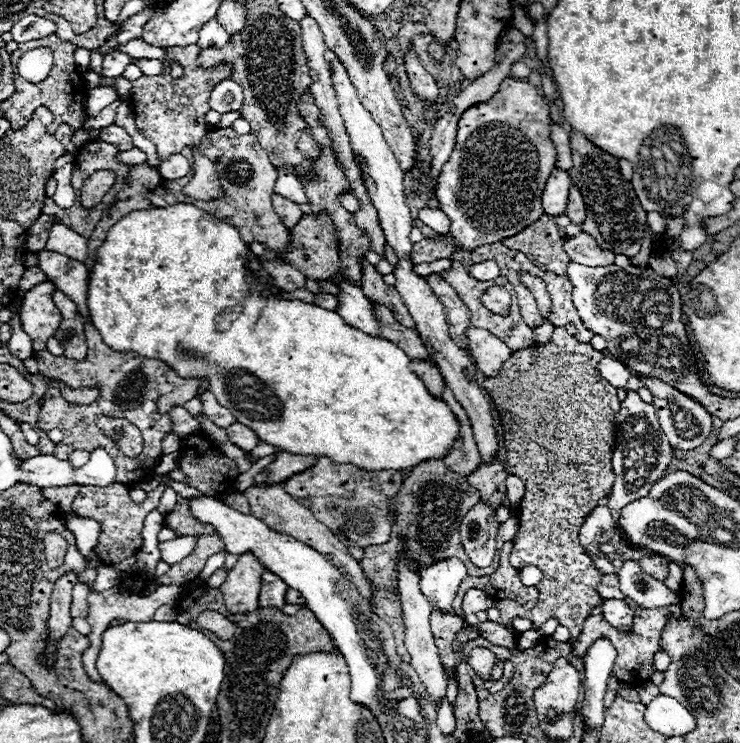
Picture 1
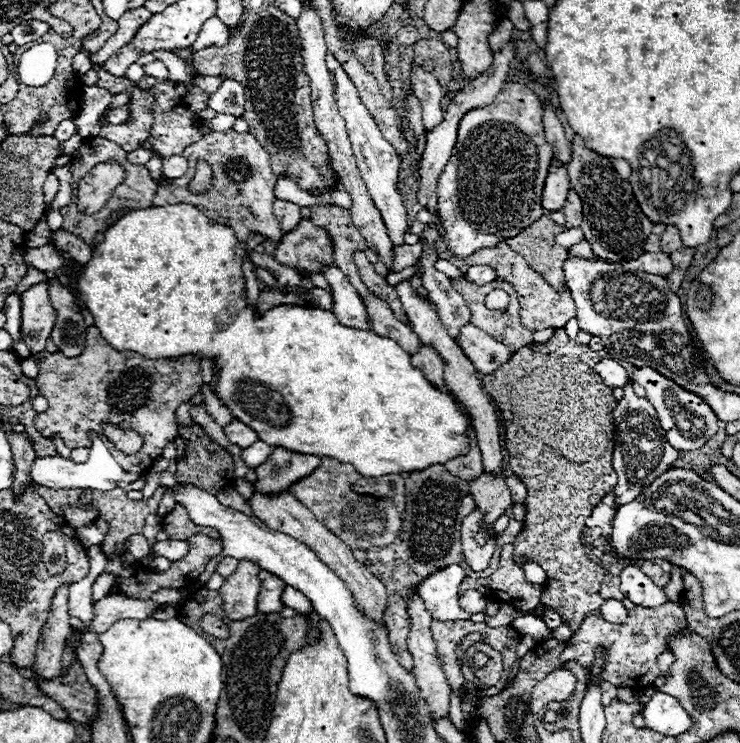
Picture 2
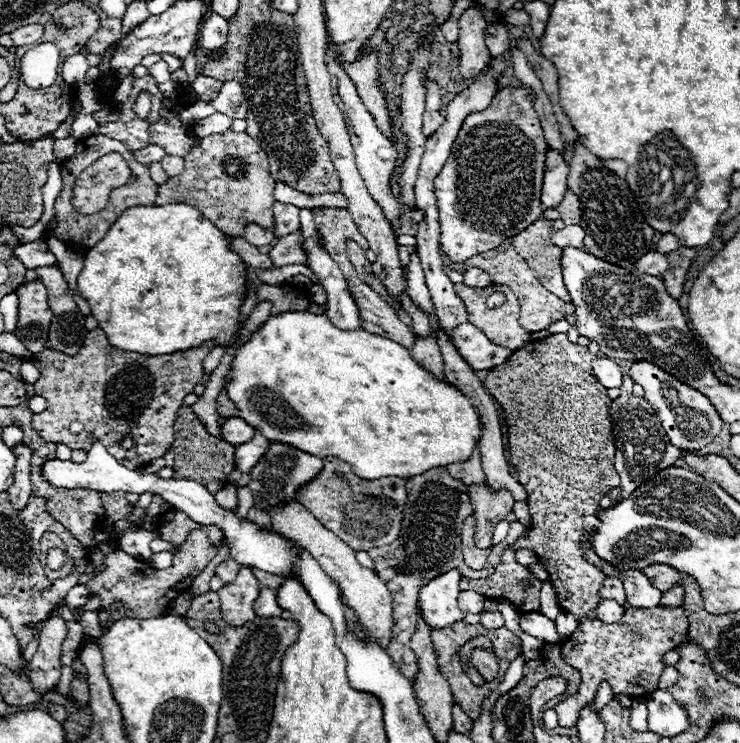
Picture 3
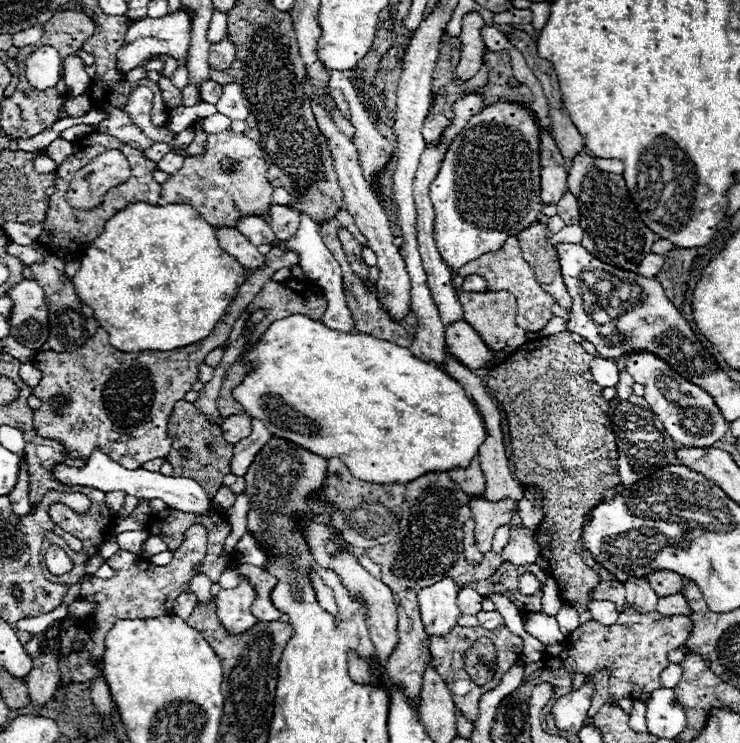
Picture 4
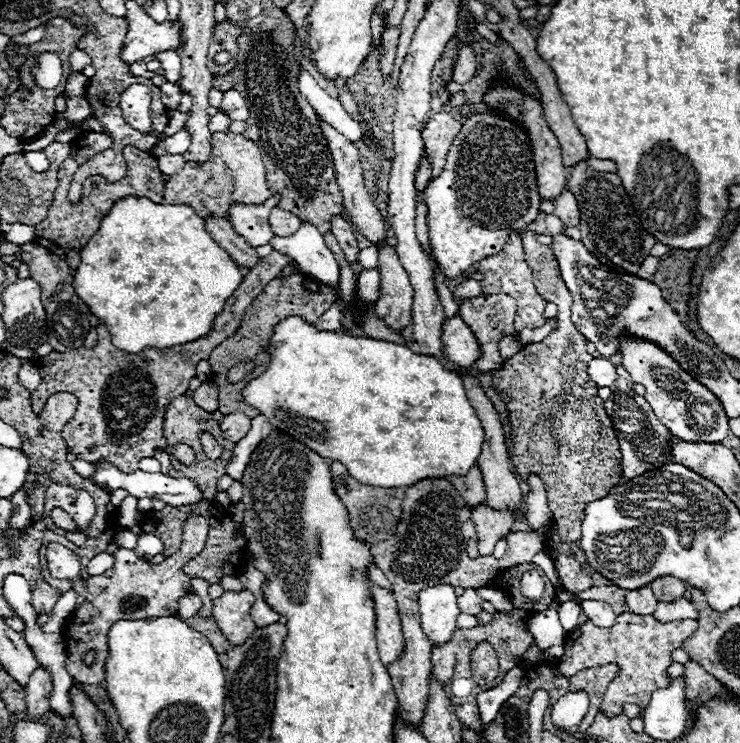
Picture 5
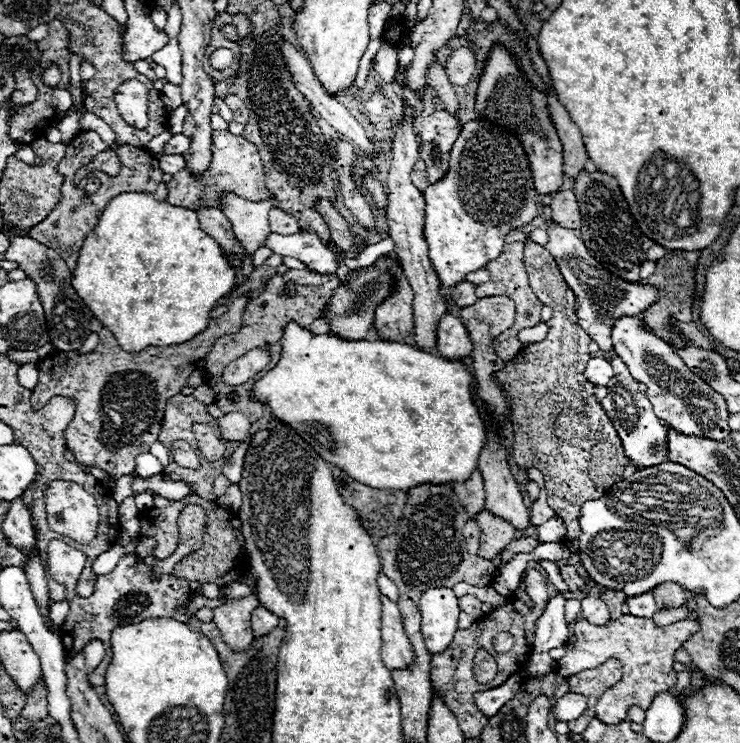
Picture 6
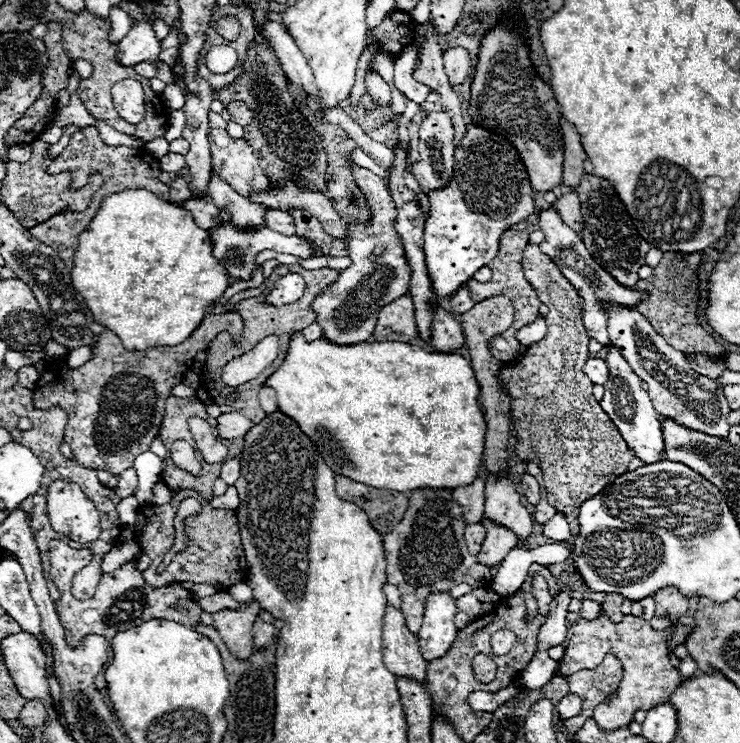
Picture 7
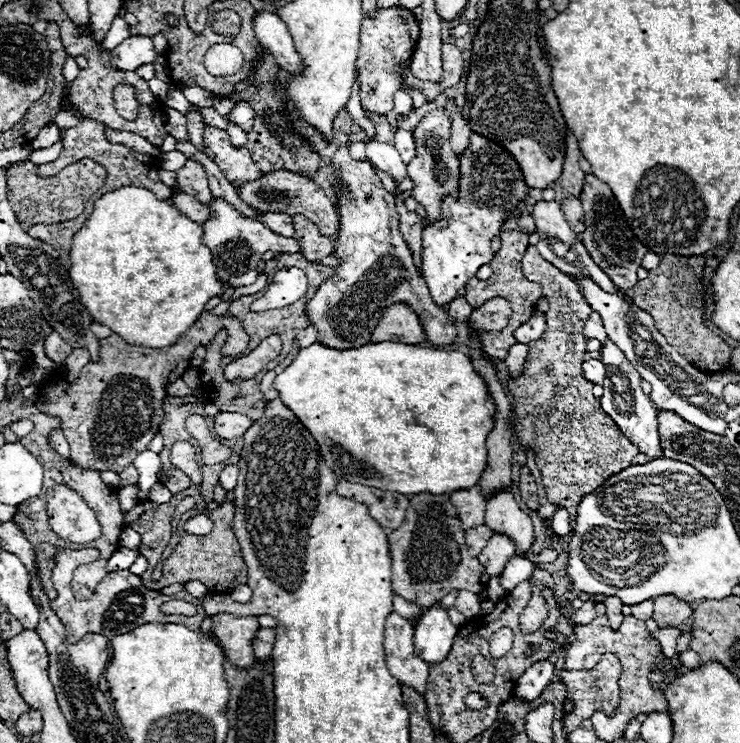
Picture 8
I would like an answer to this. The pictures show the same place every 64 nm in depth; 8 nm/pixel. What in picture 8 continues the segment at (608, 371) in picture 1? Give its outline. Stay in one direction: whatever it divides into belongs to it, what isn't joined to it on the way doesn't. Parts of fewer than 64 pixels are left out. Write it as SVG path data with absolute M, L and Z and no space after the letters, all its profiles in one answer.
M590 358L582 364L582 370L584 370L584 376L592 382L592 384L602 384L604 378L606 378L606 366L596 360L596 358Z

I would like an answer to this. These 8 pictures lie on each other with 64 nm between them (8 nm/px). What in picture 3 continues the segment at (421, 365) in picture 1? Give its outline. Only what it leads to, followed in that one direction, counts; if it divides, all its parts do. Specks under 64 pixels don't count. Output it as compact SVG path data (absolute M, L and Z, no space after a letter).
M430 334L428 338L418 338L410 352L422 368L428 368L438 380L444 380L444 374L442 374L444 372L444 360L442 360L442 354L440 354L440 348L436 344L434 334Z

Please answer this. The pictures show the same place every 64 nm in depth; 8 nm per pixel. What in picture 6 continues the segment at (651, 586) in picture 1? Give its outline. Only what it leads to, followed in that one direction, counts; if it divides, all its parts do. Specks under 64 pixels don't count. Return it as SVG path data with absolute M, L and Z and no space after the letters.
M644 592L644 594L638 594L638 596L628 596L626 604L630 608L630 614L634 614L634 616L652 618L652 614L658 610L652 592Z

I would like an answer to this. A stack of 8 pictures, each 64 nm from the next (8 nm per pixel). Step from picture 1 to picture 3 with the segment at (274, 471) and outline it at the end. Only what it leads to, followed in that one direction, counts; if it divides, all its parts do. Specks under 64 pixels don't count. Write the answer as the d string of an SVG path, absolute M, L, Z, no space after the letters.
M270 444L268 452L260 458L260 462L250 470L252 480L250 480L250 490L256 498L256 506L248 510L248 520L254 520L256 524L262 524L264 528L272 528L270 524L270 516L266 516L262 512L262 506L270 506L270 504L280 504L286 498L294 498L298 486L302 486L304 482L308 482L310 478L314 478L320 470L322 470L324 462L318 456L306 454L298 448L292 448L288 444Z

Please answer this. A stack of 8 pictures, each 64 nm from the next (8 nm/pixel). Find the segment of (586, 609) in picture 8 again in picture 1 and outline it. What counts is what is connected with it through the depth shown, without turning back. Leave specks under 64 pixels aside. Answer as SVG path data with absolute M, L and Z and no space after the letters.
M606 600L602 604L602 616L620 632L630 632L634 622L634 610L624 600Z

